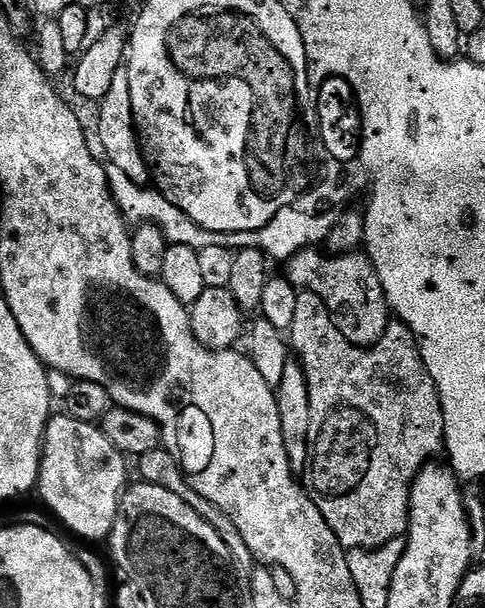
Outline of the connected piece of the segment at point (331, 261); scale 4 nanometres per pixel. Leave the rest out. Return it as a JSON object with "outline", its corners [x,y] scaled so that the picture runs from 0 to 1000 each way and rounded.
{"outline":[[[637,410],[598,426],[594,439],[598,464],[608,474],[641,479],[664,490],[713,558],[740,571],[765,571],[784,561],[808,518],[796,503],[784,456],[753,418],[678,419],[656,410]]]}

